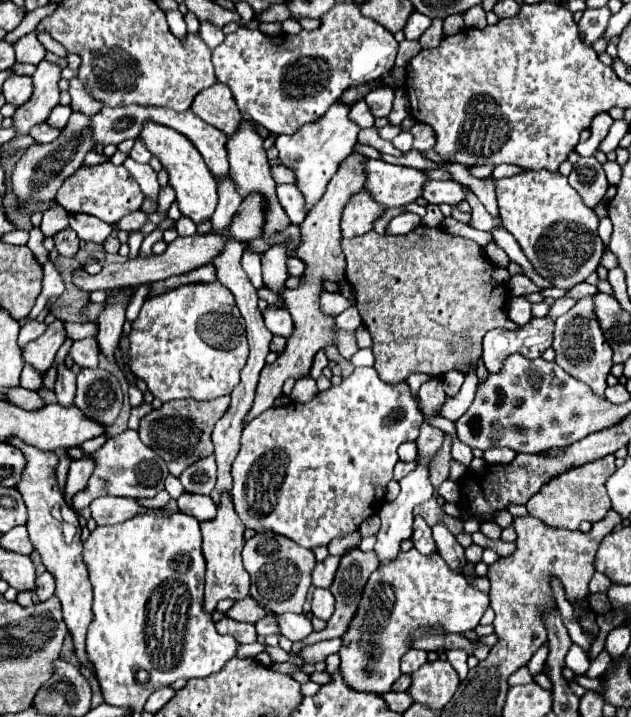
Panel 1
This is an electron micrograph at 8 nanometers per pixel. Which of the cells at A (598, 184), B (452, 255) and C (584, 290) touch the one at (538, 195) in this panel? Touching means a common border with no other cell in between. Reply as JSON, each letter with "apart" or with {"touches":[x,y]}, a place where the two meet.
{"A":{"touches":[578,194]},"B":"apart","C":{"touches":[576,283]}}

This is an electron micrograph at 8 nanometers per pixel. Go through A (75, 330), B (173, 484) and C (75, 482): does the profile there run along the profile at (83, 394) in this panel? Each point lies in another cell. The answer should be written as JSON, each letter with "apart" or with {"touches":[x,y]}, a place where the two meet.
{"A":"apart","B":"apart","C":"apart"}

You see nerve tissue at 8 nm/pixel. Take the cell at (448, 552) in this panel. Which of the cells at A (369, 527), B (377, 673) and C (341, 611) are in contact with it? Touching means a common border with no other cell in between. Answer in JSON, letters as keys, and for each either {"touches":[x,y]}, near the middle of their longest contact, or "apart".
{"A":"apart","B":{"touches":[447,565]},"C":"apart"}

